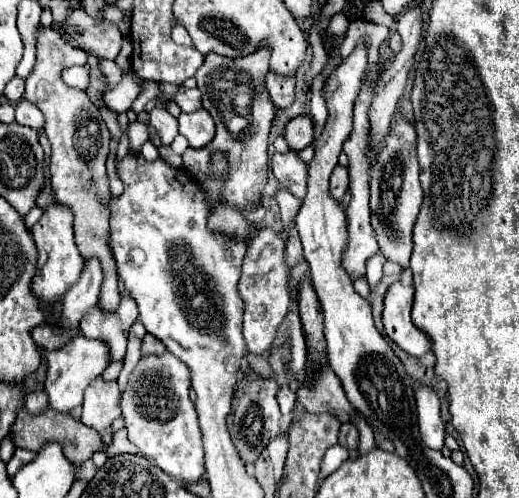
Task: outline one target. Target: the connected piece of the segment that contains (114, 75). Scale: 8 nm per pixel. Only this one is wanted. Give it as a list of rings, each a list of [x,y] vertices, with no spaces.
[[[101,59],[99,61],[101,65],[101,71],[103,71],[103,75],[107,77],[107,87],[111,89],[115,83],[119,83],[121,81],[121,69],[113,63],[113,61],[107,61],[107,59]]]

